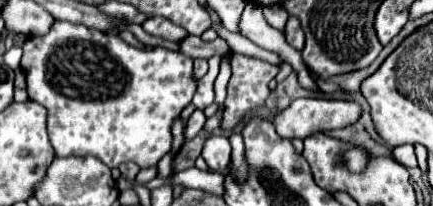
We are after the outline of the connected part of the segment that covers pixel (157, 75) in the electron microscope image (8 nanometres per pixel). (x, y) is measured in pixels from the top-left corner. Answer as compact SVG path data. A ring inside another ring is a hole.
M56 21L46 35L26 39L22 49L28 95L48 109L48 135L58 157L94 155L114 169L126 161L134 161L140 167L152 167L170 153L174 139L172 125L180 111L192 103L196 93L196 77L190 57L160 45L138 49L116 35L106 35L98 29L70 21Z

